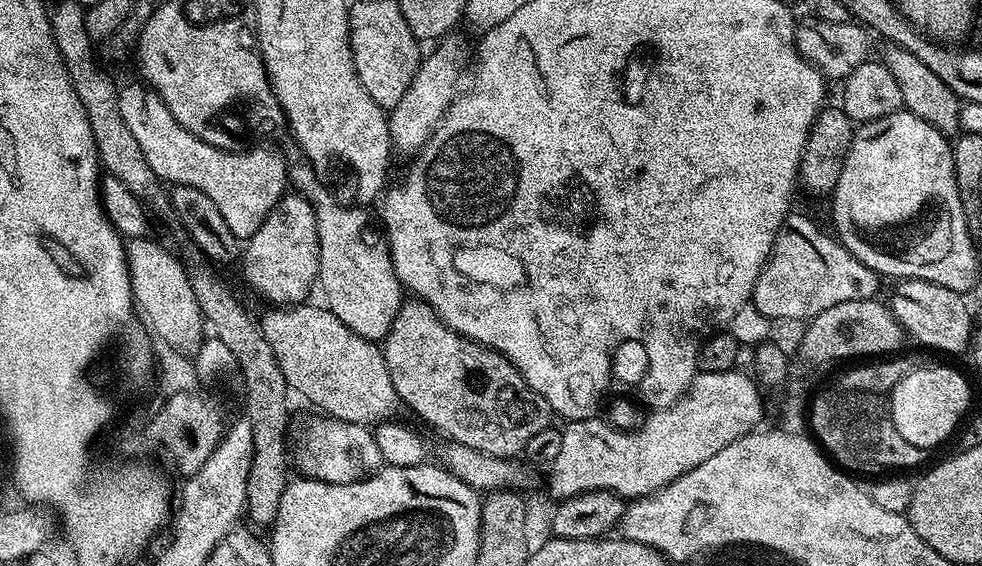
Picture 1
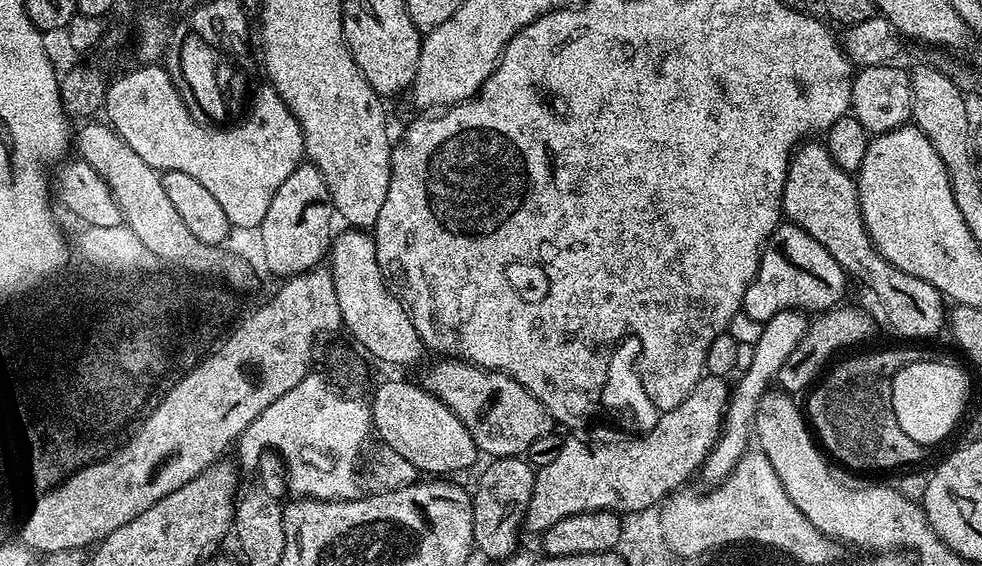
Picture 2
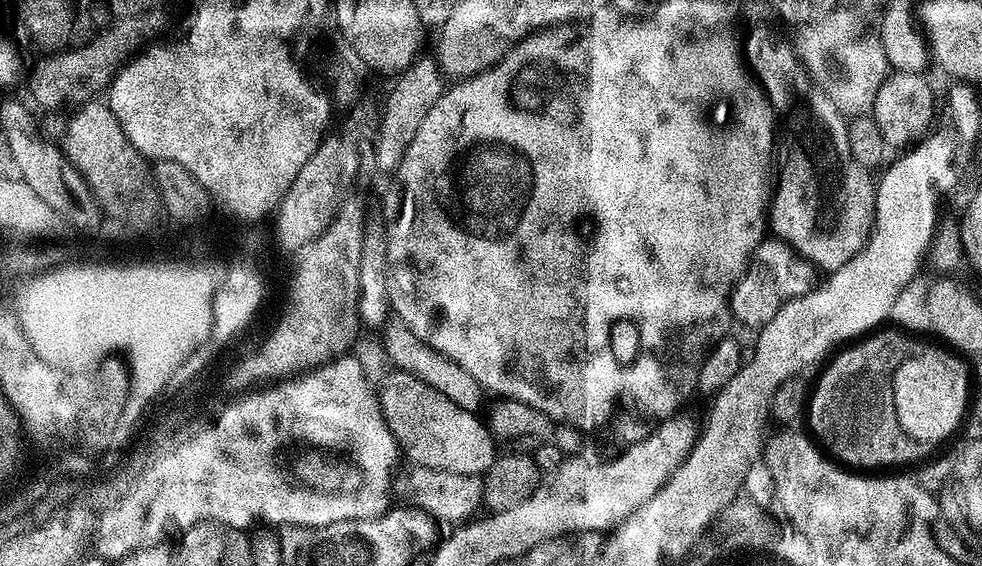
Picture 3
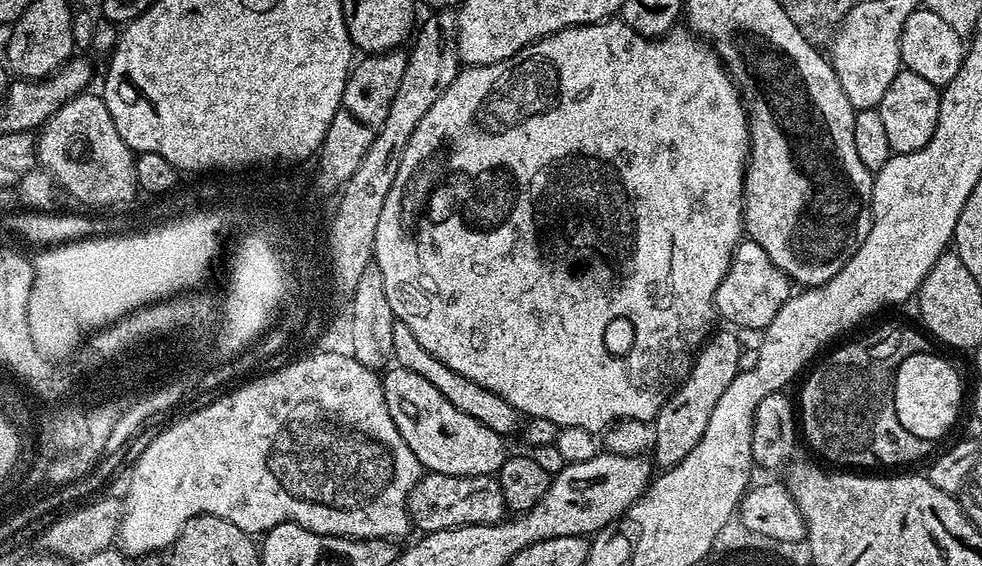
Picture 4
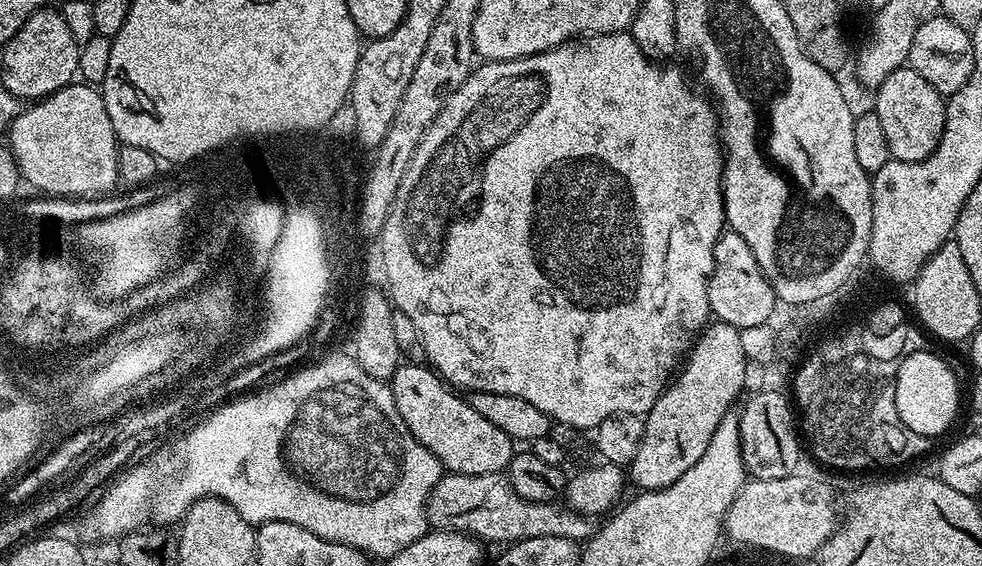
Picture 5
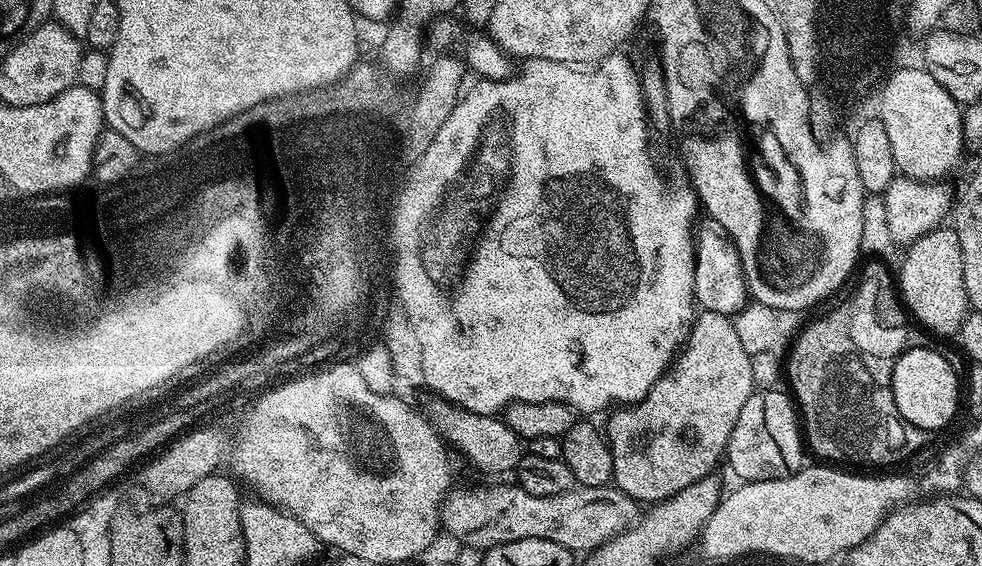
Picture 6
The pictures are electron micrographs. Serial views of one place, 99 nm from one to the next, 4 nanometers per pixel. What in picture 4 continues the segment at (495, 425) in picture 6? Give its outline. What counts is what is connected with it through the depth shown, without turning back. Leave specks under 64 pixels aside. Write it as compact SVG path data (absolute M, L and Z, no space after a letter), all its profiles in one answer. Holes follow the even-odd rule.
M392 366L382 376L386 406L390 410L403 441L414 452L424 470L447 476L491 476L499 473L500 467L510 455L505 437L499 436L490 426L482 426L478 418L462 414L458 406L450 403L450 398L442 398L435 386L430 386L426 378Z

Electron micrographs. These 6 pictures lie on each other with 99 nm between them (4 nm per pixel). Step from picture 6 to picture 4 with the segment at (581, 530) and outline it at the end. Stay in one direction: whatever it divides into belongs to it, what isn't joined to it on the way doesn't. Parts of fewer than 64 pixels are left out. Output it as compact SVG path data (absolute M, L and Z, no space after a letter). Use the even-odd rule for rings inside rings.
M428 472L420 477L420 480L410 490L408 496L408 518L413 525L416 524L421 529L421 533L427 534L429 532L441 532L447 528L461 528L467 524L499 524L501 520L505 519L506 516L506 505L504 503L504 495L500 489L499 479L495 475L491 476L447 476L446 474L438 474L437 472Z

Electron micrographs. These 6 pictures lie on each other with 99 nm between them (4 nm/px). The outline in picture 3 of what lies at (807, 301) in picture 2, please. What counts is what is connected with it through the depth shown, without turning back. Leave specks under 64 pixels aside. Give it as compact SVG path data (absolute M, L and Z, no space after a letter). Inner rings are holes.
M765 238L760 241L748 268L732 289L732 319L757 329L764 327L787 300L798 298L812 291L818 283L818 269L812 261L799 256L789 244L779 238Z

